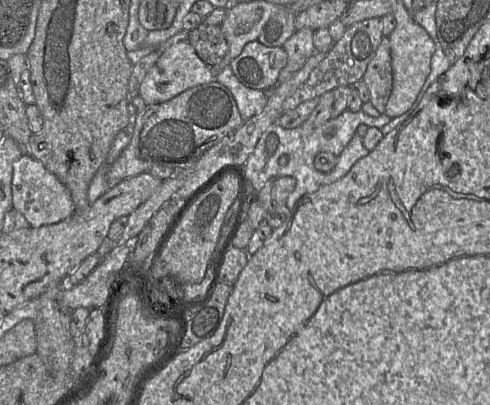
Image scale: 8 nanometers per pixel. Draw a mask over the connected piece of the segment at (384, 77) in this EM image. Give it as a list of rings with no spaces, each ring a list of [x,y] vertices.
[[[383,36],[375,56],[370,61],[363,75],[370,92],[370,102],[381,113],[385,113],[387,101],[392,90],[392,67],[390,41]]]

